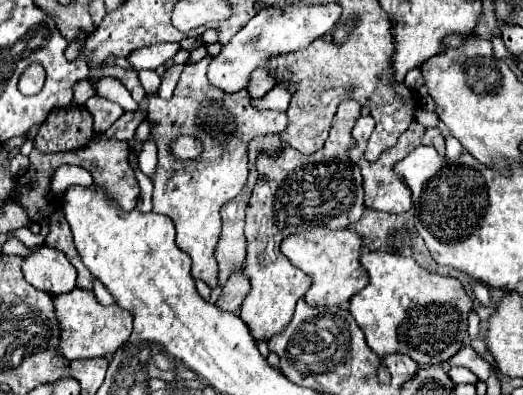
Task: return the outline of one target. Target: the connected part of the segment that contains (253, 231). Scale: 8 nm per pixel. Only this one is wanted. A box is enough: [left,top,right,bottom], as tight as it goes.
[240,99,366,341]

